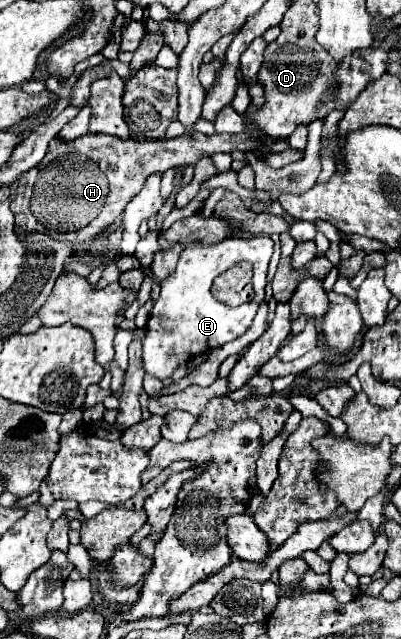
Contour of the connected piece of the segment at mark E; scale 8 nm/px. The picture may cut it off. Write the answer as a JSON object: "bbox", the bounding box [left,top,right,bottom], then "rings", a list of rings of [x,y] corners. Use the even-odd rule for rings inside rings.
{"bbox":[143,235,273,379],"rings":[[[231,235],[217,245],[193,243],[183,249],[175,273],[161,285],[161,295],[153,305],[151,319],[147,323],[147,333],[143,339],[143,367],[149,375],[157,379],[167,379],[181,365],[187,365],[195,355],[217,349],[237,337],[241,337],[253,323],[253,319],[265,297],[267,265],[273,255],[273,241],[267,235],[239,237]],[[249,261],[255,269],[253,287],[255,298],[236,308],[227,307],[211,295],[211,283],[217,275],[229,267]]]}

